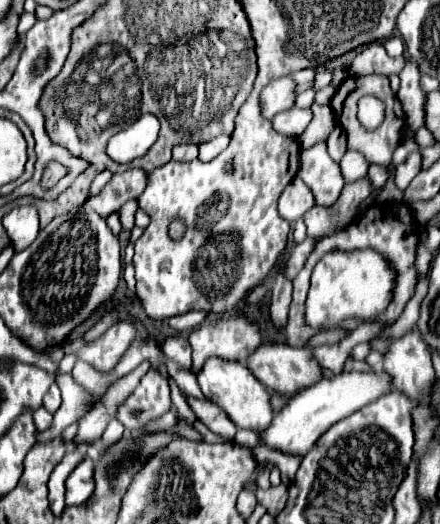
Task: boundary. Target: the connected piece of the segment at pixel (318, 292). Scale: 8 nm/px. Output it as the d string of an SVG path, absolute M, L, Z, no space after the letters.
M376 250L328 252L312 270L306 298L306 326L314 330L334 330L348 318L374 320L392 302L396 272L392 264Z

